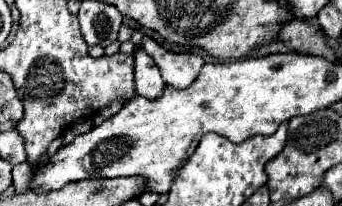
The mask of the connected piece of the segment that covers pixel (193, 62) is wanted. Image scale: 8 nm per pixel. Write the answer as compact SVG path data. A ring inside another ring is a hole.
M151 37L143 39L143 49L157 63L165 83L175 85L177 89L185 89L187 85L191 85L195 81L195 77L199 75L199 69L205 65L203 55L199 55L199 53L173 53L173 51L167 51L165 47L161 47Z

